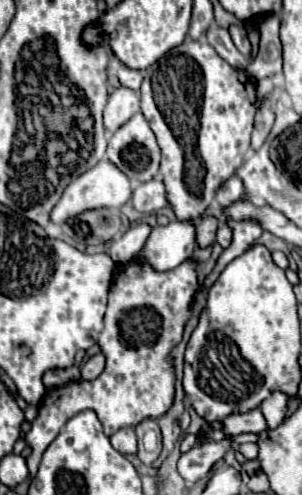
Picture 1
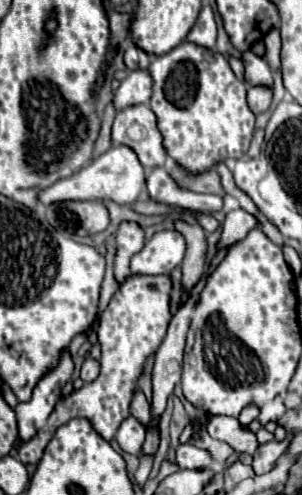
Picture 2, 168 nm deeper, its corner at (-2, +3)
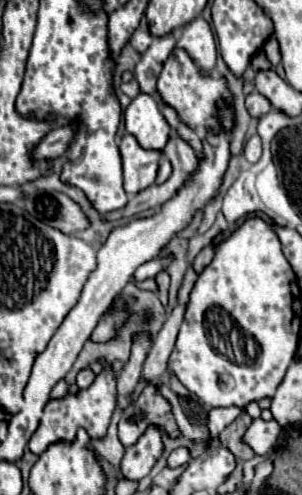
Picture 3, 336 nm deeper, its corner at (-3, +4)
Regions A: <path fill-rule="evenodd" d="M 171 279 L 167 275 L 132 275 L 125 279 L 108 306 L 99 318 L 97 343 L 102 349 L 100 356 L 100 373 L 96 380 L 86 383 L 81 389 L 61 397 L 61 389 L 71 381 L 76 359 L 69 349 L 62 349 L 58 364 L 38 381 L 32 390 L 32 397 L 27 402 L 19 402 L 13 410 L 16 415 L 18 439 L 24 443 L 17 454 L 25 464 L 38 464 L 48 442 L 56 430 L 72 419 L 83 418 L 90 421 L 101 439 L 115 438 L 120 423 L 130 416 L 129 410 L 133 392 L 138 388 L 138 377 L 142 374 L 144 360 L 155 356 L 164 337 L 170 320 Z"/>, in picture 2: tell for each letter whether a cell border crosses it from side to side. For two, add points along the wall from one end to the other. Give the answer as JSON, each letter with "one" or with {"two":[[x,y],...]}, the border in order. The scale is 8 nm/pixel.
{"A":{"two":[[61,398],[52,407],[43,425],[24,443]]}}

